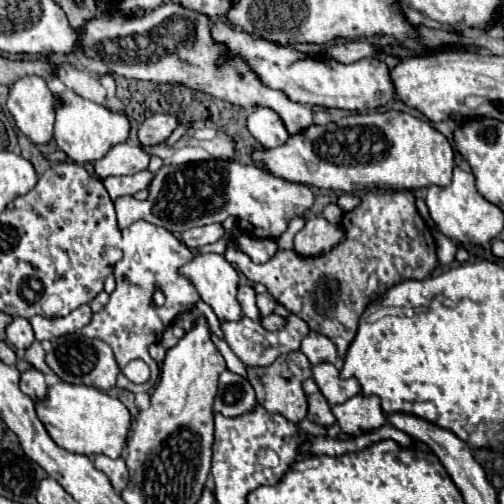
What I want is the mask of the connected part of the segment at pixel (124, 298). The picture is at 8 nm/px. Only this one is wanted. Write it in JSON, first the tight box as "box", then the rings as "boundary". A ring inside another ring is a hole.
{"box":[83,220,199,392],"boundary":[[[137,220],[123,230],[123,260],[117,262],[113,268],[117,286],[109,296],[109,302],[105,304],[105,308],[93,314],[91,322],[83,328],[85,336],[101,338],[113,348],[119,368],[125,368],[125,364],[135,358],[147,362],[147,366],[151,368],[151,378],[145,384],[133,384],[123,374],[119,374],[117,388],[125,388],[131,392],[147,392],[157,384],[159,366],[149,356],[147,346],[153,342],[159,342],[165,328],[171,326],[175,316],[189,310],[199,300],[199,292],[195,290],[193,282],[183,274],[179,274],[179,268],[191,262],[191,258],[195,258],[195,254],[165,228],[153,226],[145,220]],[[155,284],[159,284],[165,294],[165,304],[161,308],[155,308],[149,304]]]}

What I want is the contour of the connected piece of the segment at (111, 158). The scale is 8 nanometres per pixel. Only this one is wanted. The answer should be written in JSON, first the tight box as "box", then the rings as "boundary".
{"box":[95,144,149,180],"boundary":[[[115,144],[101,160],[95,162],[95,174],[105,180],[107,176],[129,176],[145,170],[149,154],[139,146]]]}

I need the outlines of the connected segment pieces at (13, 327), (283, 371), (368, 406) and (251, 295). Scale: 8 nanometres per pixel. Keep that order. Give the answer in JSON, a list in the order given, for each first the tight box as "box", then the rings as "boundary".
[{"box":[5,318,35,348],"boundary":[[[13,318],[13,322],[7,326],[5,332],[7,332],[7,342],[13,344],[15,348],[29,348],[31,342],[35,340],[31,324],[25,318]]]},{"box":[247,352,311,424],"boundary":[[[301,352],[283,354],[267,368],[247,368],[247,374],[249,374],[251,386],[255,386],[257,402],[265,410],[269,410],[273,414],[277,412],[295,424],[299,424],[307,416],[307,398],[301,388],[301,382],[311,376],[311,364],[305,354],[301,354]]]},{"box":[331,396,387,436],"boundary":[[[355,396],[345,404],[331,406],[341,432],[349,436],[365,434],[367,430],[377,430],[387,422],[385,412],[381,410],[381,400],[377,396]]]},{"box":[237,284,259,322],"boundary":[[[241,284],[239,292],[237,292],[237,300],[239,300],[241,308],[243,308],[243,314],[249,316],[253,322],[259,322],[259,310],[255,306],[255,290],[253,290],[253,286]]]}]

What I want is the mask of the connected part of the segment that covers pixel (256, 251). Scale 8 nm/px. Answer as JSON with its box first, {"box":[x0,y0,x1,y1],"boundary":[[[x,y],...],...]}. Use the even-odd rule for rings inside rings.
{"box":[237,234,279,262],"boundary":[[[243,234],[237,240],[237,244],[245,254],[251,256],[253,262],[269,262],[279,252],[279,246],[275,240],[255,238],[255,236],[247,236],[247,234]]]}

